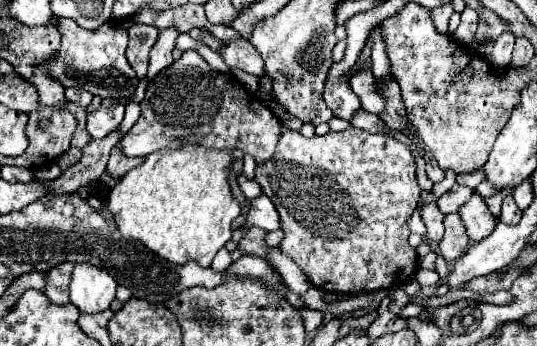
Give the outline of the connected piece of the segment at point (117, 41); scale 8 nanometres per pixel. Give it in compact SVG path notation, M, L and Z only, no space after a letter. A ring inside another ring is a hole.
M59 19L57 23L61 33L61 47L55 53L51 63L43 63L47 71L51 71L53 79L59 79L63 87L79 87L87 89L99 97L131 97L137 87L137 75L125 59L127 49L127 31L113 25L103 25L95 31L87 31L79 27L73 19Z

